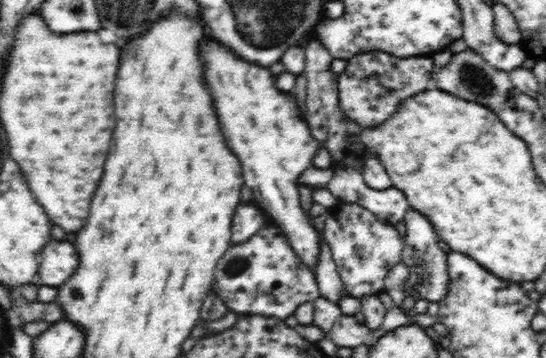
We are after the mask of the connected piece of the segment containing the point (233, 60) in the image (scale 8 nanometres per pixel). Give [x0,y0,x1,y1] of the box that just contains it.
[201,34,323,270]

